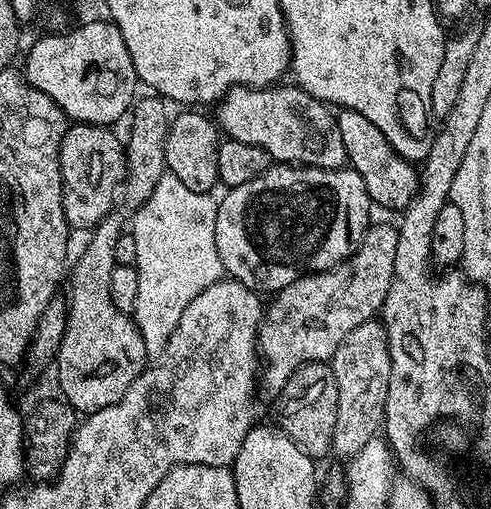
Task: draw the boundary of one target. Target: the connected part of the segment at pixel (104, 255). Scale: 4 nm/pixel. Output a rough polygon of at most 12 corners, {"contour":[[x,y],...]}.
{"contour":[[117,215],[68,273],[61,396],[82,415],[116,404],[148,365],[112,301]]}

